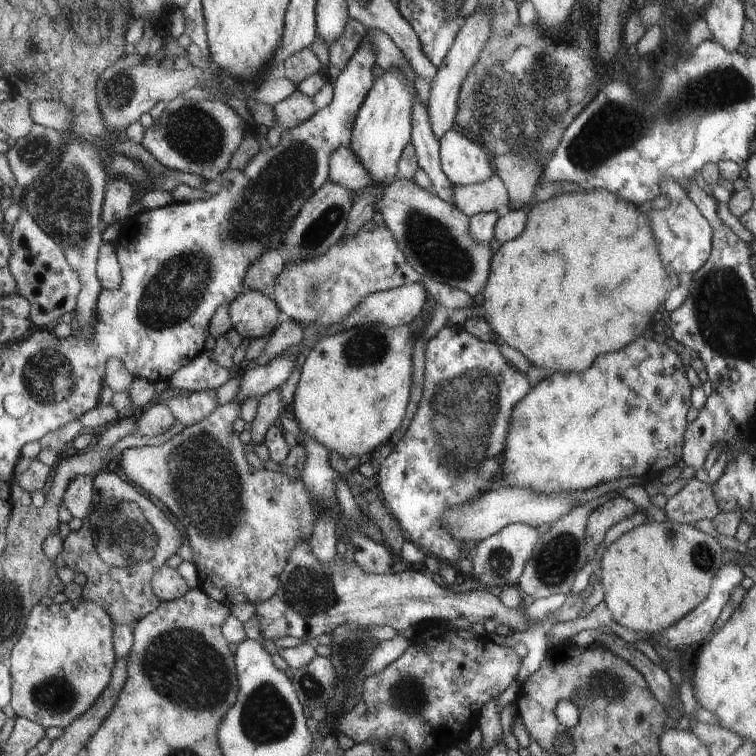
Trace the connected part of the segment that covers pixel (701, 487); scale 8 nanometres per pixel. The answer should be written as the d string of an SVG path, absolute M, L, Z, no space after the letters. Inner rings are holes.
M692 477L666 503L667 520L693 525L704 518L710 521L720 512L711 484Z

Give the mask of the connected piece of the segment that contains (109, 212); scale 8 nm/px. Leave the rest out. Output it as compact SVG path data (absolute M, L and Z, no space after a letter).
M122 177L111 178L105 192L102 220L107 224L124 222L129 214L130 202L132 202L132 186Z

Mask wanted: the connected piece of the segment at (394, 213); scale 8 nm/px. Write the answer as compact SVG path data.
M395 177L383 188L381 197L375 202L375 210L383 216L409 263L423 277L430 276L473 297L483 292L494 253L489 243L473 241L469 231L470 217L456 205L443 201L412 179Z

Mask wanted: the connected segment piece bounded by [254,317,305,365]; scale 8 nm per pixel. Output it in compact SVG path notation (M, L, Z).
M288 317L284 320L277 330L273 332L273 335L269 338L266 350L260 354L260 356L254 360L258 365L265 365L270 362L273 358L284 352L285 348L296 343L302 343L304 335L302 331L305 326L294 320L294 318Z

